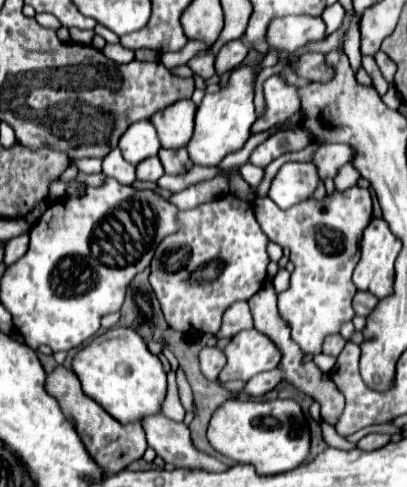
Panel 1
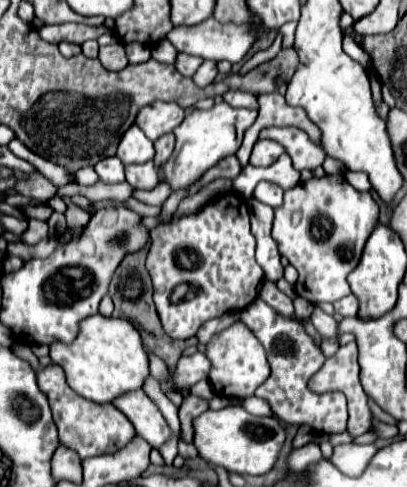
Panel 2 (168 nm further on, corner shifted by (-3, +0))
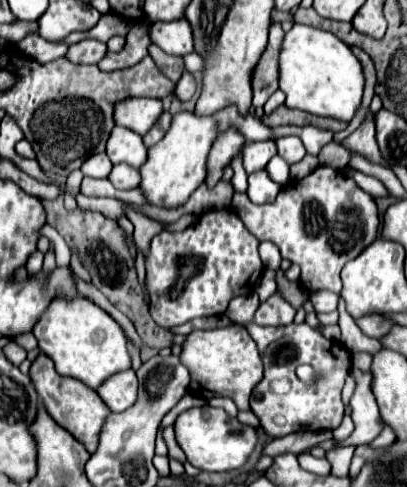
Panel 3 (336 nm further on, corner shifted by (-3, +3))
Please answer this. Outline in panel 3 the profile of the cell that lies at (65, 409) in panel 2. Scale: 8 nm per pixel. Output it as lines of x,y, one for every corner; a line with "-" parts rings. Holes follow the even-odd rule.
39,354
29,370
31,382
43,402
43,406
47,408
47,412
51,414
51,418
63,426
65,430
69,430
79,442
83,442
87,446
87,450
93,454
97,448
97,438
99,438
99,428
103,426
105,416
109,414
109,408
103,404
103,400
99,398
99,394
95,390
91,390
89,386
85,386
83,382
69,378
69,376
59,376
55,372
53,362
45,356

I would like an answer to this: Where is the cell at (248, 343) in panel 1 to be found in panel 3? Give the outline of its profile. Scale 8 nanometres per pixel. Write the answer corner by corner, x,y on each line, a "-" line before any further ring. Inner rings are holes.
243,326
195,330
187,334
179,360
189,368
191,380
195,380
203,390
209,390
213,396
231,398
239,410
249,410
251,392
263,378
263,362
253,338

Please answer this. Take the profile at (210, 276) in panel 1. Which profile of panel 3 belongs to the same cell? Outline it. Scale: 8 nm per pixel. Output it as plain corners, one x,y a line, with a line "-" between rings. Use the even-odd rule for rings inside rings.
231,208
205,212
185,232
157,234
151,240
151,254
145,262
151,318
161,328
171,328
193,318
223,314
235,294
251,290
259,280
263,262
257,246
259,240
243,228
243,222

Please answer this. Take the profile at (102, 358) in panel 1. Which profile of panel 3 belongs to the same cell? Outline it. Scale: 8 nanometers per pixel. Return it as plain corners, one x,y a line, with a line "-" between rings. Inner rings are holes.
83,296
51,300
47,310
33,326
33,334
39,342
41,352
45,352
55,362
59,374
77,378
89,388
97,388
111,374
127,370
131,366
127,340
121,326
95,302

